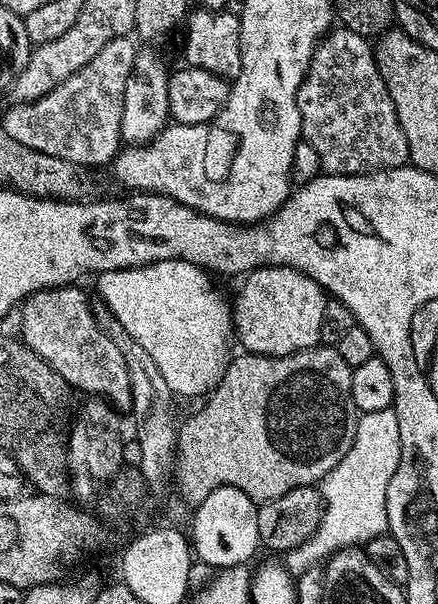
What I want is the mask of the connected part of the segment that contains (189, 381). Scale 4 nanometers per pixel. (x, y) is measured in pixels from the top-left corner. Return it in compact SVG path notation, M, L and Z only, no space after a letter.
M174 258L173 260L161 260L154 262L148 266L138 266L137 268L125 268L124 270L110 270L104 274L98 275L99 294L103 297L102 305L111 311L116 320L121 324L121 328L125 328L125 332L129 332L129 336L133 336L133 340L137 340L137 344L145 347L145 352L149 352L149 357L157 363L157 368L161 371L161 376L165 379L165 384L169 384L171 393L183 398L199 398L210 395L211 391L219 385L221 379L225 376L225 368L227 363L233 357L233 349L231 350L231 342L233 346L233 310L221 295L215 291L215 286L210 282L208 271L202 270L199 266L195 266L192 262L187 262L184 258Z

